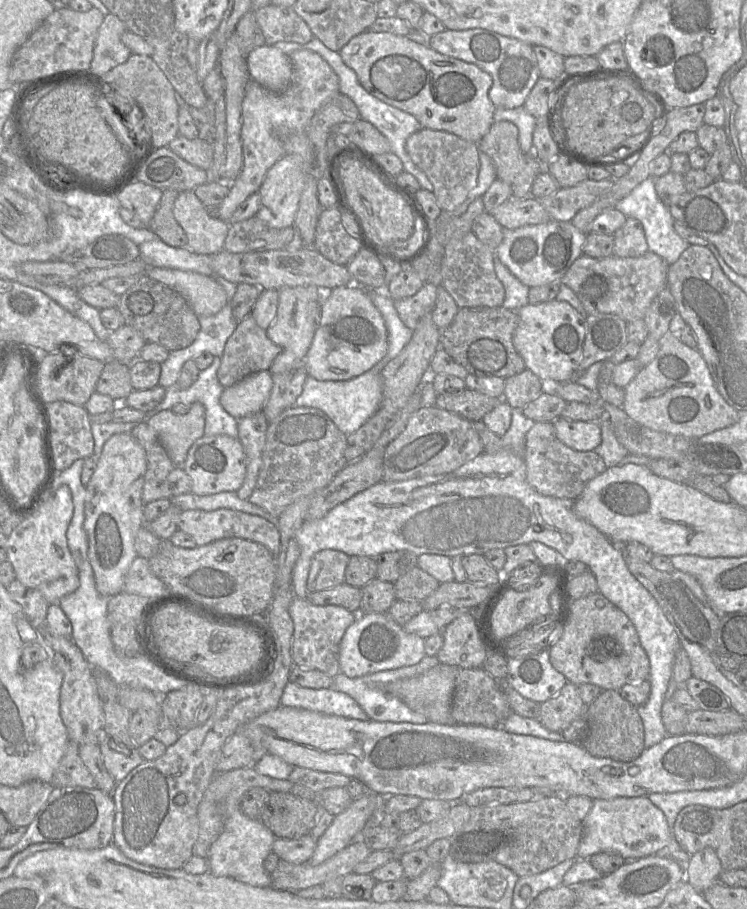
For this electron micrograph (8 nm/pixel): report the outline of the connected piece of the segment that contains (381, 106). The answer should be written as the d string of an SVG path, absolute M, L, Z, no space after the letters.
M313 38L305 44L298 44L295 42L277 42L274 47L278 48L287 55L290 55L296 50L307 49L314 51L319 54L331 67L334 73L339 79L340 93L348 96L356 104L360 118L362 120L370 122L374 125L390 142L391 152L397 155L403 163L404 171L412 174L420 183L423 189L426 189L430 192L433 192L434 187L431 181L428 179L426 174L413 162L411 157L406 151L406 140L407 138L422 129L419 121L411 114L400 110L399 108L393 107L375 96L371 95L359 82L356 73L354 70L349 68L342 60L339 52L332 51L327 48L323 42L317 38Z

